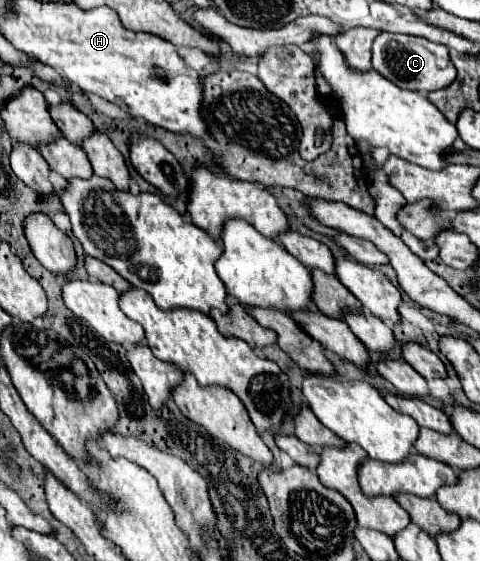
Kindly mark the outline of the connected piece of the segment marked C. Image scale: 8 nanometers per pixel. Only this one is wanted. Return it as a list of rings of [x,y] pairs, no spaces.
[[[381,32],[373,42],[373,70],[391,80],[399,88],[417,90],[417,92],[433,92],[453,84],[455,66],[449,60],[449,50],[441,44],[431,44],[429,40],[419,40],[417,36],[391,34]]]

